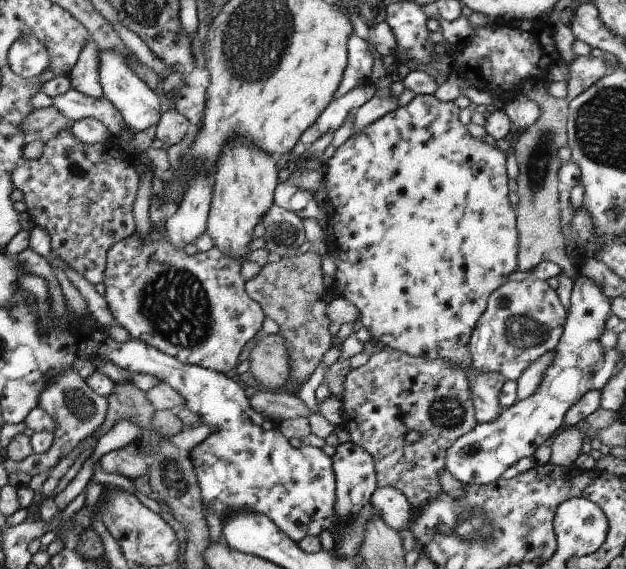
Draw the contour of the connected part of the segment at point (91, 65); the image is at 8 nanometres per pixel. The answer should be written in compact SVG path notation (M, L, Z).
M89 40L68 75L72 89L94 98L103 96L103 88L99 79L99 54L100 51Z

